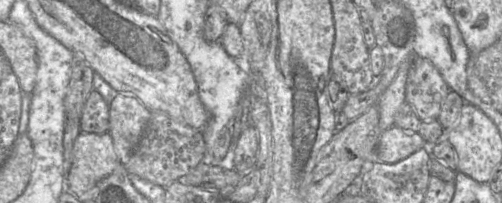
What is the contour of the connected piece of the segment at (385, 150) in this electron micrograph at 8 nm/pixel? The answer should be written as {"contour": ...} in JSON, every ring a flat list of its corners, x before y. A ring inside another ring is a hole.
{"contour":[[392,126,382,131,375,155,380,162,396,163,423,147,428,145,418,132,405,132]]}

